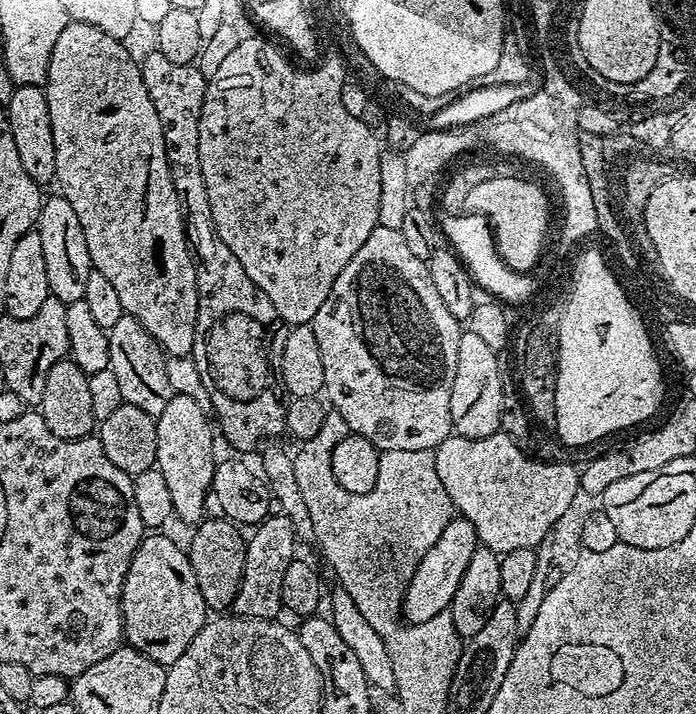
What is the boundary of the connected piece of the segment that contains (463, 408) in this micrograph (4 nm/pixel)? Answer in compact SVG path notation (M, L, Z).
M471 330L461 331L458 342L458 366L454 370L454 386L450 390L450 418L455 435L466 438L486 438L490 434L501 431L500 419L504 416L504 380L500 377L501 357L478 334Z

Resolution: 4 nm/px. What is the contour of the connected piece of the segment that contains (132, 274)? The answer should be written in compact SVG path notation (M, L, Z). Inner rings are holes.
M73 20L58 34L58 42L54 42L54 54L50 54L48 80L43 84L46 94L46 106L50 106L50 130L54 130L54 162L56 163L55 183L60 184L59 195L74 206L74 214L78 214L78 222L82 222L82 234L86 234L86 246L90 250L92 267L95 271L106 274L106 279L114 285L114 290L122 301L125 313L133 316L151 336L159 342L161 349L169 357L191 357L194 346L194 326L198 318L198 290L196 289L196 262L188 247L188 238L184 235L184 214L180 210L178 194L174 194L174 186L170 182L170 170L166 162L166 146L162 138L162 122L158 122L158 114L154 111L154 102L150 102L150 94L146 90L146 82L142 82L140 60L128 53L127 43L116 40L106 30L98 30L98 26L90 26L86 22Z

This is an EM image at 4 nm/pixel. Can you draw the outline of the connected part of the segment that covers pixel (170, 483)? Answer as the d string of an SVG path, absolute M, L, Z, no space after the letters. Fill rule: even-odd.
M173 394L170 402L166 402L166 410L162 410L162 414L155 417L158 438L155 467L160 469L162 478L166 480L166 487L170 490L175 519L185 520L189 526L195 526L205 519L204 499L209 499L217 465L217 461L212 460L214 424L205 405L201 404L192 396Z

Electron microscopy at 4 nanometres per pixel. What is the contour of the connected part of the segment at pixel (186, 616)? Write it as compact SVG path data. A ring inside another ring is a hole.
M148 534L141 540L120 595L121 616L127 647L138 650L154 662L170 665L182 658L186 646L194 642L194 634L202 630L210 619L210 610L198 590L194 566L190 566L187 551L164 534Z

